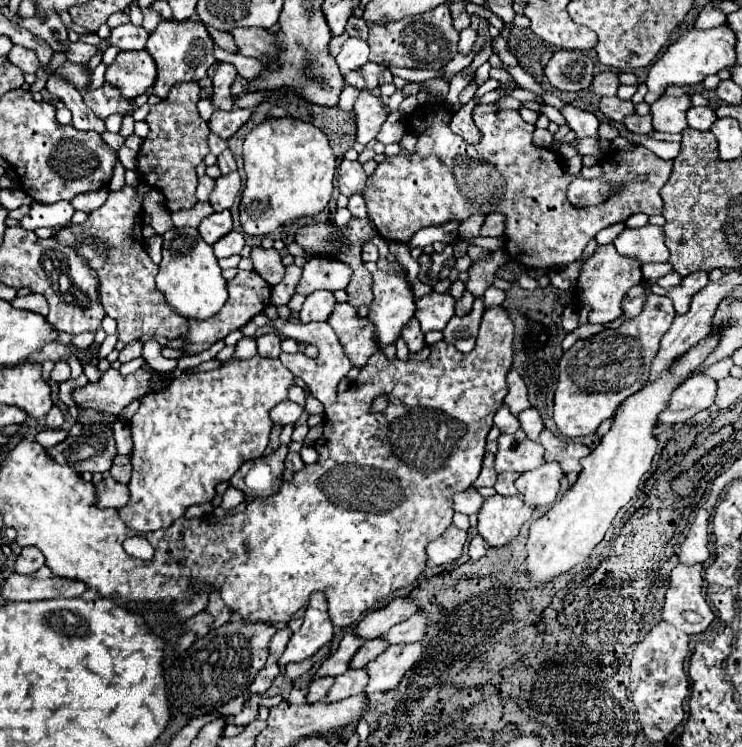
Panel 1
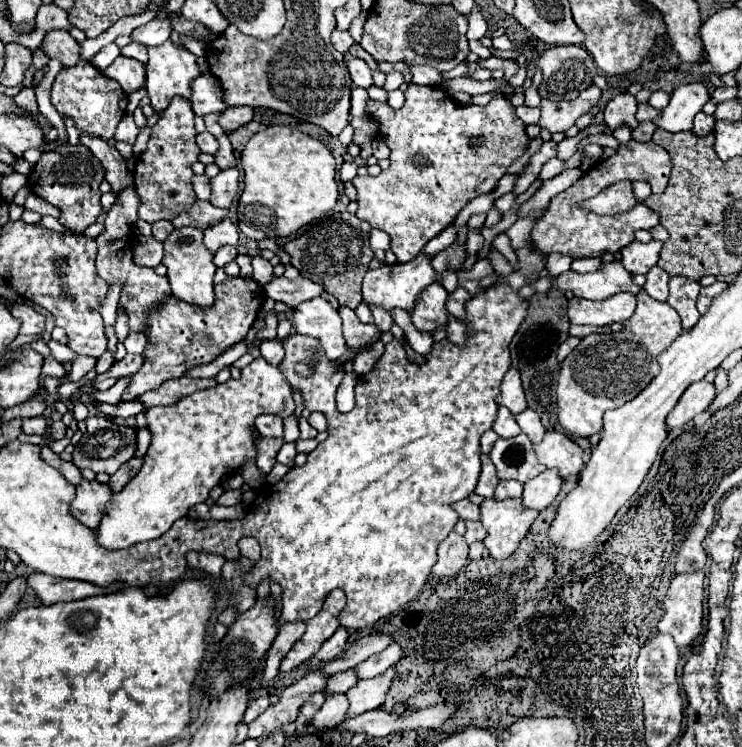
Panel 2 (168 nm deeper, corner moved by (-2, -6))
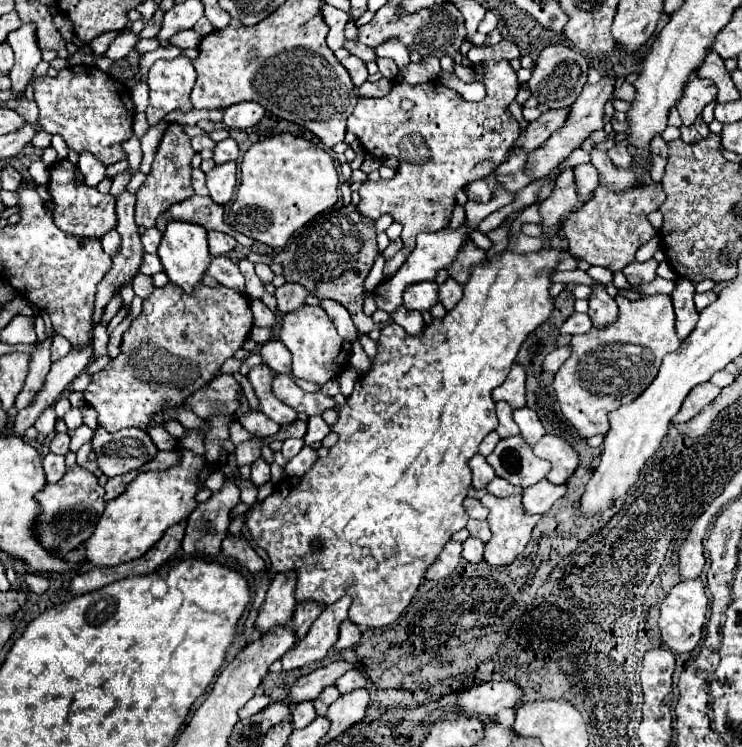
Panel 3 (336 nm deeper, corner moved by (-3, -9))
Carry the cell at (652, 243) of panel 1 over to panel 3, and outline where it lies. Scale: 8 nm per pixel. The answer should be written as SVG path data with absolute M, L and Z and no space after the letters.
M654 259L646 263L632 261L628 267L624 267L624 275L630 285L642 285L642 283L650 283L652 279L656 279L656 267L658 263Z

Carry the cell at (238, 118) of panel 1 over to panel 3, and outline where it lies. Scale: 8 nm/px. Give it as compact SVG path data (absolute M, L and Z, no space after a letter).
M242 101L224 109L224 125L228 129L248 129L254 127L264 117L264 113L266 109L260 103Z

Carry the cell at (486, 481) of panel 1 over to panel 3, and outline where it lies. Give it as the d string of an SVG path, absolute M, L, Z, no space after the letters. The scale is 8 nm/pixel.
M480 453L474 455L474 457L468 461L468 465L470 465L470 469L472 469L472 487L474 487L474 489L484 489L486 483L490 483L490 481L496 477L494 469L486 463L486 459L484 459Z

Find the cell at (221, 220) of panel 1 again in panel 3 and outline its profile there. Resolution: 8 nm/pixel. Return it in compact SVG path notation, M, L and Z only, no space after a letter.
M208 231L208 247L214 257L226 255L236 247L236 239L228 233L222 233L222 231Z

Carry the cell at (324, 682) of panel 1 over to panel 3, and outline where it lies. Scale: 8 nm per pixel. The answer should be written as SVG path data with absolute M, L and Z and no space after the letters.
M304 701L300 705L296 705L292 709L292 725L294 729L302 729L302 727L308 727L314 719L316 719L316 711L312 707L312 701Z

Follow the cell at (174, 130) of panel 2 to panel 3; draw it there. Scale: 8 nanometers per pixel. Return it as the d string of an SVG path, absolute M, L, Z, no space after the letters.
M172 123L158 147L158 153L154 157L150 173L146 175L146 181L136 193L136 225L154 227L158 215L164 213L172 203L180 203L190 195L194 195L192 183L190 183L190 171L192 171L190 161L194 153L196 151L190 147L190 137L182 131L178 123Z

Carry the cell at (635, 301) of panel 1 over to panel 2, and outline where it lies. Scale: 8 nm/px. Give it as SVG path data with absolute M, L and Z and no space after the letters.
M619 292L603 302L593 302L585 298L571 298L567 306L567 316L571 324L593 324L607 326L613 322L625 322L635 312L635 296Z

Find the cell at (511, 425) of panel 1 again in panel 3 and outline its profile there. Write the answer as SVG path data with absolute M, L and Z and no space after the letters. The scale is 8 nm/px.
M498 401L496 403L496 413L498 413L498 427L496 427L496 433L500 437L512 437L512 435L518 435L518 427L512 419L512 407L506 403L506 401Z

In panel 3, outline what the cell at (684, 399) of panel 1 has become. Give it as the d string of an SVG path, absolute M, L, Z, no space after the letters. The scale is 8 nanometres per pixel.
M710 381L696 385L696 387L688 393L686 401L682 403L680 411L676 413L676 417L674 417L672 421L674 421L674 423L686 423L688 419L696 417L696 415L702 411L702 407L706 407L708 403L712 403L718 395L720 395L720 387L712 385Z

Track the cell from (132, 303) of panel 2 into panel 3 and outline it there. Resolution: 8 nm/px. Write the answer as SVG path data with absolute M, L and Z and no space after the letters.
M144 273L136 275L136 279L132 281L132 285L134 285L134 293L136 293L138 297L148 297L148 295L154 291L152 279L150 279L148 275L144 275Z

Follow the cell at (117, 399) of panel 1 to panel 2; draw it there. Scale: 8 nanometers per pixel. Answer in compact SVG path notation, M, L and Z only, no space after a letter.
M175 378L175 380L167 380L163 382L159 388L145 392L143 396L137 396L135 400L141 402L145 406L145 410L149 410L151 406L171 406L175 402L179 402L183 396L195 392L195 390L203 390L209 386L215 386L215 380L195 380L195 378Z

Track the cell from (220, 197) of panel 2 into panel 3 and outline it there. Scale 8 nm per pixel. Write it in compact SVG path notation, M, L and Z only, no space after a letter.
M228 161L222 165L216 165L212 171L206 173L206 187L210 191L210 197L218 205L230 203L236 189L236 163Z

